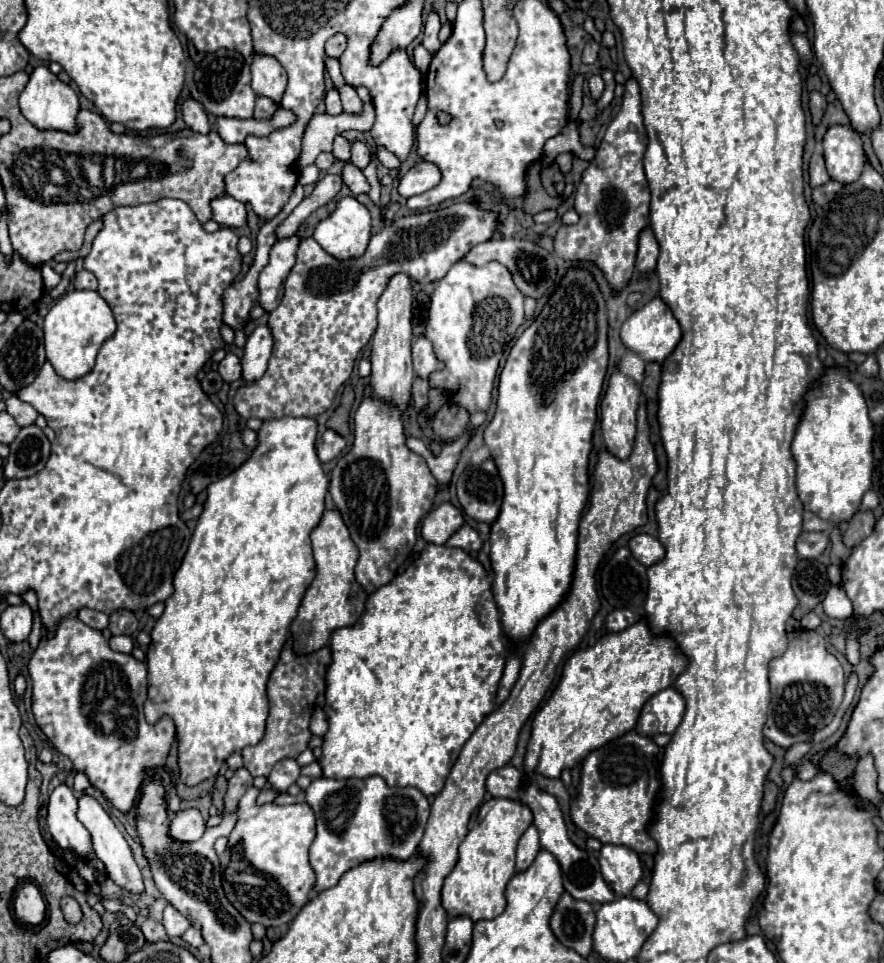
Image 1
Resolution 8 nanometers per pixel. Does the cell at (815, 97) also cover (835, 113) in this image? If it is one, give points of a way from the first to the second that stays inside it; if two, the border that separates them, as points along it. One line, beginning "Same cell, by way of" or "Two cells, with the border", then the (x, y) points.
Two cells, with the border (816, 127), (818, 127), (820, 125), (820, 122), (823, 120), (828, 102)

